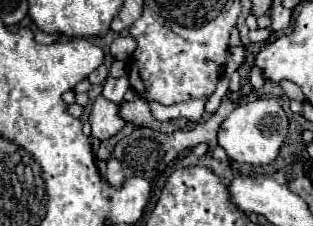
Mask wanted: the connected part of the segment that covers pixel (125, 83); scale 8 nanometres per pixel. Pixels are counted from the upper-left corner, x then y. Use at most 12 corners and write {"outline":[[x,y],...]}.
{"outline":[[111,78],[103,86],[103,96],[111,102],[121,104],[129,80]]}

